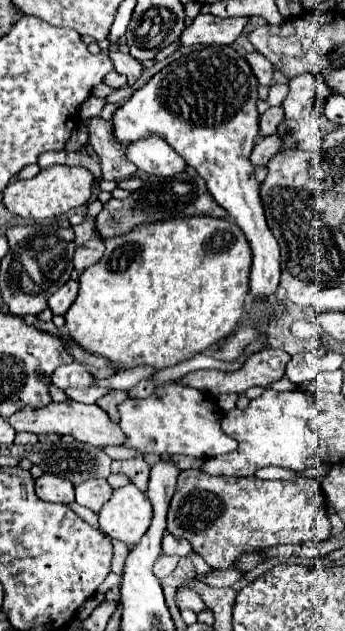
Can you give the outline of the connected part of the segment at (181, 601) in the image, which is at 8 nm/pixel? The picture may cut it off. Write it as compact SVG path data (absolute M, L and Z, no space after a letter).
M188 584L178 586L178 590L176 590L176 606L178 606L180 610L190 608L190 610L194 610L196 614L206 608L206 604L202 602L202 598L200 598Z

